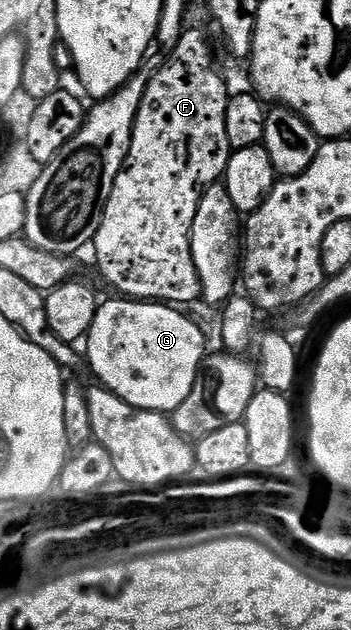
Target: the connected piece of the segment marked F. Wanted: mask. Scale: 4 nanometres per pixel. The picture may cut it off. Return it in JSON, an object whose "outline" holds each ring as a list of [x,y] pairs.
{"outline":[[[184,30],[177,49],[145,89],[129,153],[93,240],[95,263],[118,294],[168,305],[199,303],[203,290],[193,265],[191,226],[204,187],[222,180],[231,156],[225,133],[229,90],[215,72],[215,55],[199,31]]]}

